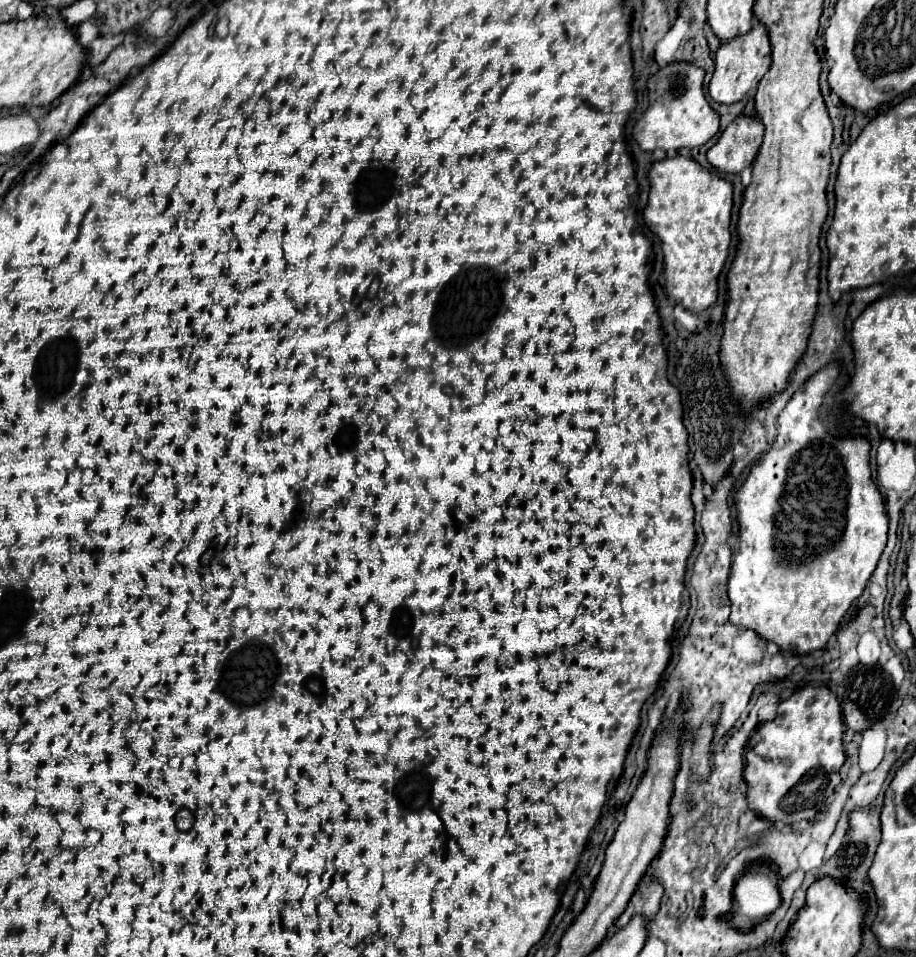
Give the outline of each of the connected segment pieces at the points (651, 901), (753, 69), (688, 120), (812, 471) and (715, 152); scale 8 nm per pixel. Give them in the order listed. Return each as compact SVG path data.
M644 876L642 878L642 884L638 888L638 896L634 896L628 904L628 908L624 910L622 918L618 918L616 922L616 928L622 928L628 924L628 920L634 916L634 914L644 914L646 920L650 920L656 912L658 912L658 906L660 906L660 900L664 896L664 888L660 888L660 882L658 880L652 880L652 876Z
M756 20L748 34L738 36L720 46L720 50L716 54L716 70L710 80L710 90L708 90L708 94L712 96L714 102L720 102L720 104L740 102L750 90L754 90L758 86L762 76L768 72L772 60L770 60L768 34L764 30L766 28Z
M670 62L648 78L650 104L634 126L634 140L642 150L680 150L706 144L720 128L720 116L704 96L704 70L690 62Z
M834 362L794 392L776 420L778 434L774 444L734 492L740 548L734 554L728 578L728 596L732 602L730 622L754 630L764 640L774 642L782 652L810 654L828 644L848 608L866 588L886 546L888 520L884 516L884 498L872 480L868 440L860 436L832 436L824 422L818 420L822 398L836 376L838 364Z
M738 116L724 132L722 136L718 138L718 142L708 150L708 162L720 170L720 172L726 172L726 174L740 174L746 166L752 166L756 156L758 156L758 150L760 150L760 144L762 144L762 136L764 136L764 126L762 122L758 122L756 118L750 118L750 116Z

